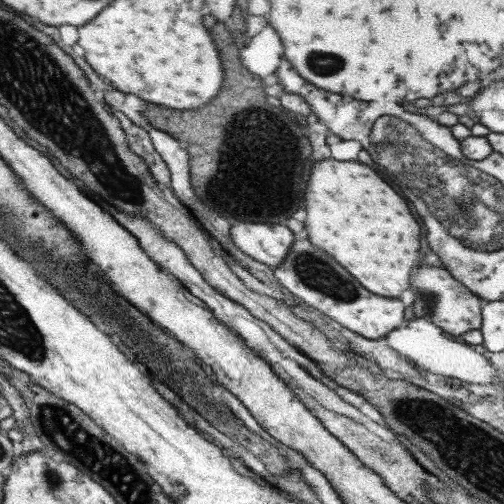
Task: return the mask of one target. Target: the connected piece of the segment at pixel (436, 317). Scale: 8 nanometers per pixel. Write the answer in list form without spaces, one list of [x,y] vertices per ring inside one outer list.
[[[444,267],[418,268],[416,274],[411,275],[410,284],[410,290],[416,294],[416,298],[414,298],[416,318],[426,318],[430,323],[444,330],[446,334],[456,337],[469,330],[480,328],[483,301],[464,284],[456,281]]]

